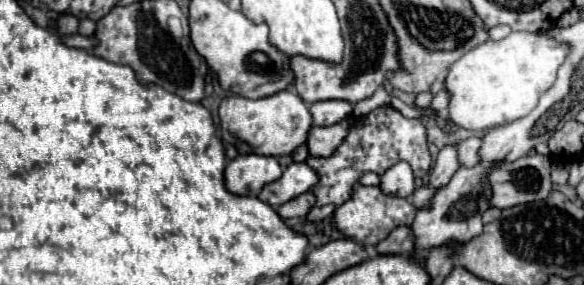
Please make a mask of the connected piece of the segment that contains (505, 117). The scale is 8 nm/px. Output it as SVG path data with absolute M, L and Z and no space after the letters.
M517 31L501 41L485 41L483 45L477 45L475 49L461 55L447 71L445 77L445 91L449 93L449 119L463 129L481 131L499 127L505 123L511 123L515 119L525 117L539 101L539 95L547 91L557 75L557 69L567 57L567 45L545 37L543 33L525 33Z

